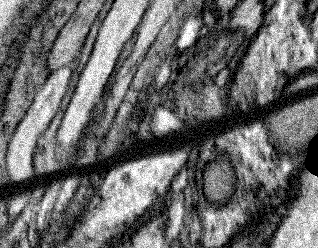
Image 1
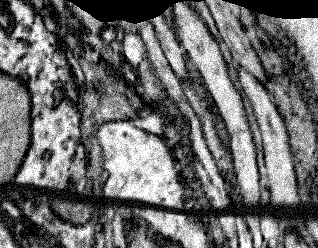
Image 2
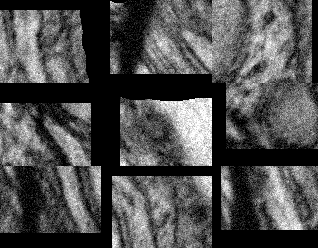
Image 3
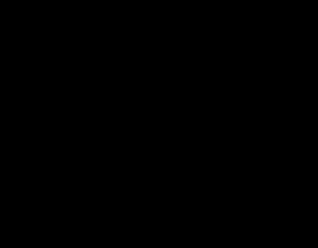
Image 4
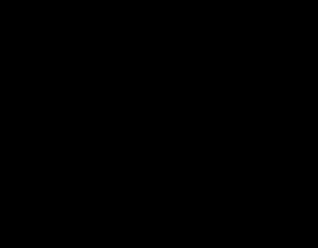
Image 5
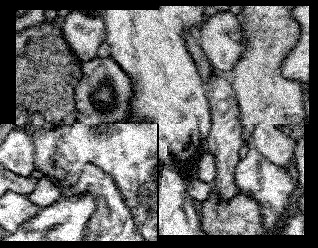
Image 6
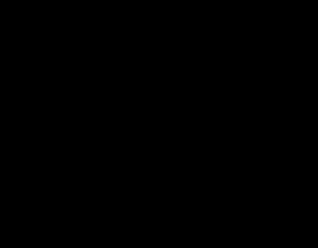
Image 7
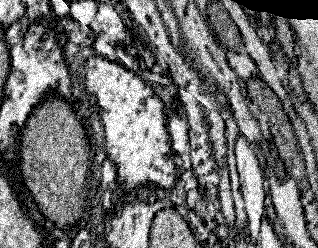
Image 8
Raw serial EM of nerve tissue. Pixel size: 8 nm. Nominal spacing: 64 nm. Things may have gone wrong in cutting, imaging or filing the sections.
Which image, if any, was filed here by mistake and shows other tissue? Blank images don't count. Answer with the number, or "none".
6

